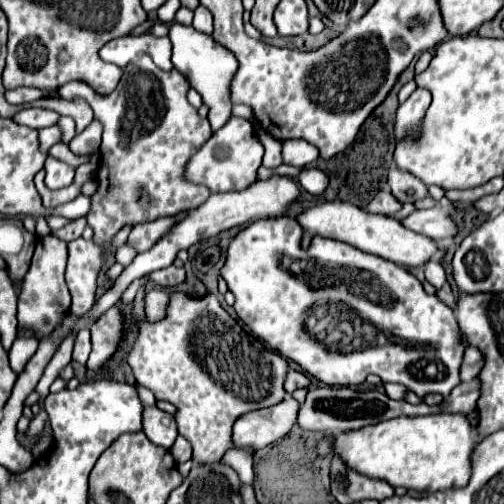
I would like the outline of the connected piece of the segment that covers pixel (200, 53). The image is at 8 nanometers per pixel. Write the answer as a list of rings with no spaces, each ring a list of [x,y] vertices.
[[[172,23],[170,33],[172,41],[172,63],[174,67],[188,79],[190,87],[196,89],[202,95],[204,105],[208,105],[208,121],[212,125],[212,131],[226,125],[226,121],[232,117],[232,99],[230,99],[230,83],[236,75],[238,61],[232,57],[232,51],[224,49],[222,45],[216,45],[212,41],[212,35],[200,33],[194,27],[186,27],[182,23]]]

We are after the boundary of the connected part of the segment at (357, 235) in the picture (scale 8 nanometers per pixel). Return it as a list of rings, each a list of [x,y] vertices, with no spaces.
[[[326,201],[322,205],[310,207],[298,217],[298,221],[306,231],[304,233],[304,247],[308,247],[308,241],[312,235],[322,235],[328,239],[350,243],[366,253],[384,257],[384,259],[388,259],[396,265],[402,265],[402,267],[422,267],[430,259],[440,259],[440,249],[438,249],[436,241],[432,241],[420,233],[408,231],[408,227],[404,227],[402,221],[398,221],[394,217],[372,215],[372,213],[366,213],[346,201]]]

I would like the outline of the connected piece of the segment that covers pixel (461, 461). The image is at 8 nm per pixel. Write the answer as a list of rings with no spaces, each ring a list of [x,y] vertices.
[[[438,413],[424,417],[398,417],[358,431],[338,433],[334,439],[334,453],[344,457],[344,461],[358,473],[374,479],[386,479],[392,487],[402,485],[406,489],[416,489],[416,491],[446,491],[468,485],[472,477],[470,459],[472,459],[472,449],[476,449],[476,445],[478,445],[476,427],[468,421],[466,415]]]

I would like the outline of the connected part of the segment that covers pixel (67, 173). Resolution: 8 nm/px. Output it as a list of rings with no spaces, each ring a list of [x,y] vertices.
[[[48,157],[46,159],[46,187],[48,189],[62,189],[62,187],[68,187],[74,179],[74,169],[54,157]]]

